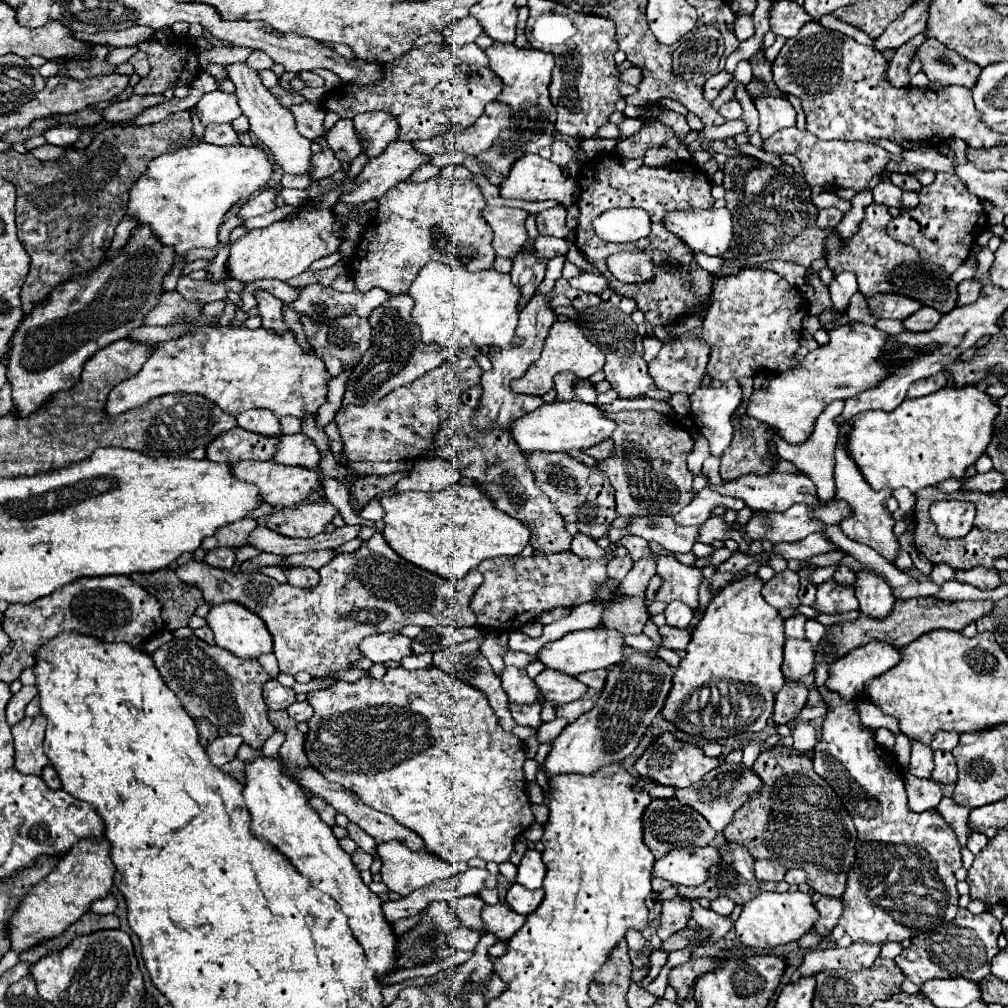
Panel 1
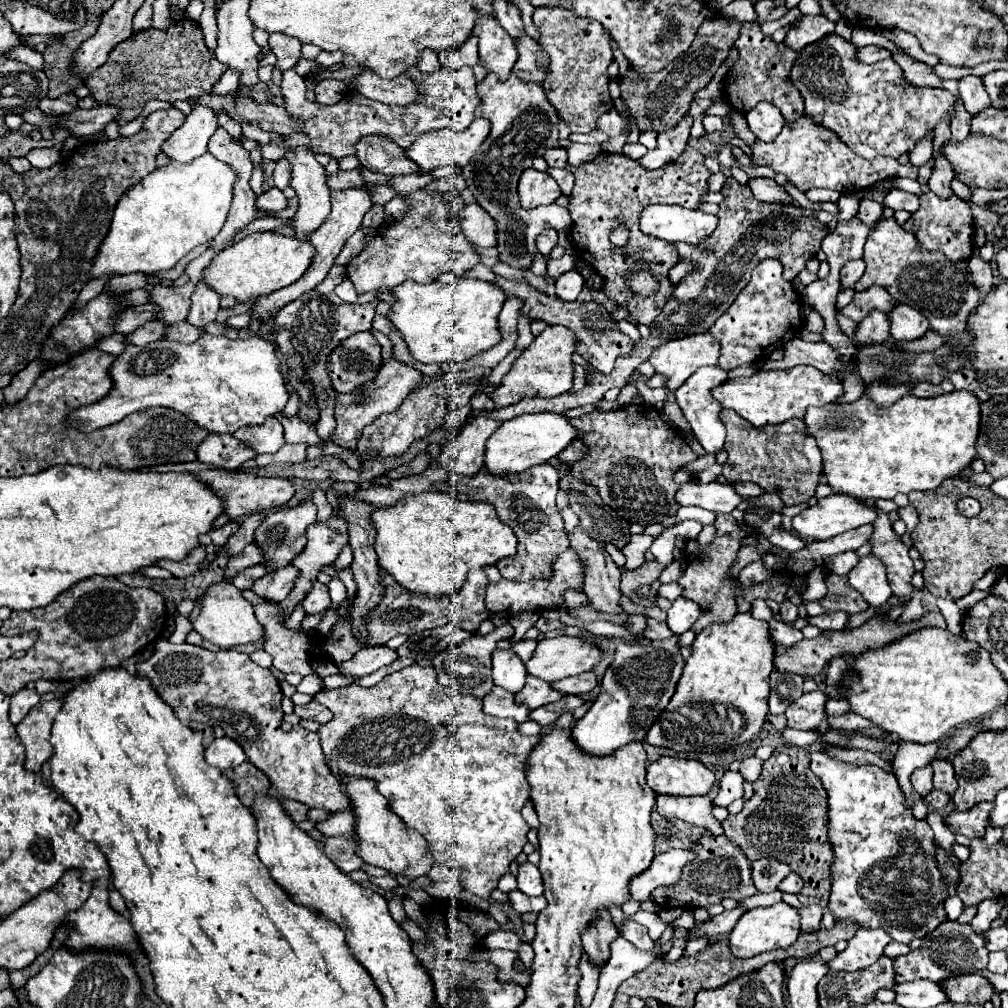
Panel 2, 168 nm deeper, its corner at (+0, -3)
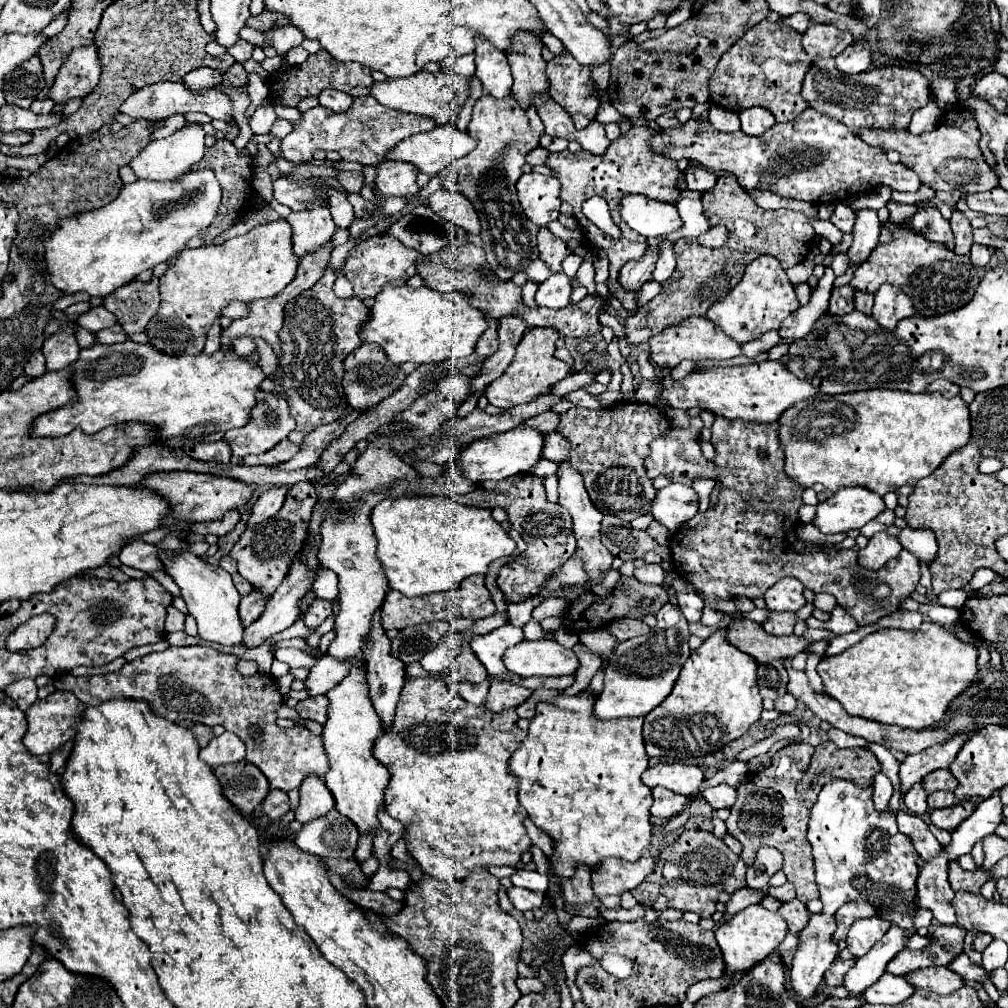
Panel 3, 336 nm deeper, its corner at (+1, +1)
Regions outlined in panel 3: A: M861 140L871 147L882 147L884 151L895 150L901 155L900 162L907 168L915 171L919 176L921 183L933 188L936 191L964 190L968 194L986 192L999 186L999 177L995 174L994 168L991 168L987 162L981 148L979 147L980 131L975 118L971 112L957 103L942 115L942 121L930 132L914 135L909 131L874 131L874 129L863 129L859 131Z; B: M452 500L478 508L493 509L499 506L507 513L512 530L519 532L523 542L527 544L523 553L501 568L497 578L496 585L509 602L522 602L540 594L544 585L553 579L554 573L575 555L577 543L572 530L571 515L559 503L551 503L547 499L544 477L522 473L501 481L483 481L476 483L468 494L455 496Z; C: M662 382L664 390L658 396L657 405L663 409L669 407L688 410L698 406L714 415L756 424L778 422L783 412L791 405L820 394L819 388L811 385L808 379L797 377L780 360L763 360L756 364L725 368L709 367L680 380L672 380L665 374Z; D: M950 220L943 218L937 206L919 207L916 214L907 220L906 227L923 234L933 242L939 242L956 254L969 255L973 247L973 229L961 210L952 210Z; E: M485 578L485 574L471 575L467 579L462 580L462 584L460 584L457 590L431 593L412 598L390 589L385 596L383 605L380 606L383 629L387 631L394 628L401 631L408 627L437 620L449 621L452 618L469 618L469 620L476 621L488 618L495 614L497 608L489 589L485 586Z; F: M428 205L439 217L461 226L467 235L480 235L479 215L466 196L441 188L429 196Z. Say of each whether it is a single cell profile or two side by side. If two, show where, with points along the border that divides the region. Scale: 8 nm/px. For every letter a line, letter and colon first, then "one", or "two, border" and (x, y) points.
A: one
B: one
C: one
D: two, border (950, 220), (949, 224), (952, 229), (954, 249)
E: one
F: one

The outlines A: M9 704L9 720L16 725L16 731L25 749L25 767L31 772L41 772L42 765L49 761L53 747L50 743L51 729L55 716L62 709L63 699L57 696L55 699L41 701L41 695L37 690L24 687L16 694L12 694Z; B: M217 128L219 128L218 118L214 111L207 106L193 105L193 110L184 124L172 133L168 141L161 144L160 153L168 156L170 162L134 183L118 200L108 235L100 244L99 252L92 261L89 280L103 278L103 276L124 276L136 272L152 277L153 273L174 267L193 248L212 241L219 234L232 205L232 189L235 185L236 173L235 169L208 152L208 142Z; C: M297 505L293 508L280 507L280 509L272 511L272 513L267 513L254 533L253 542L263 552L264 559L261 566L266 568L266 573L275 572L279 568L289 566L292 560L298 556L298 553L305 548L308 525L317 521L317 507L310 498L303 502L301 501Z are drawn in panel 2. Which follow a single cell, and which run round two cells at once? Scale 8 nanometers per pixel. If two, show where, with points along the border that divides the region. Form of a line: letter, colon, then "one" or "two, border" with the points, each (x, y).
A: two, border (40, 702), (27, 713), (16, 725)
B: two, border (207, 151), (195, 157), (189, 163), (170, 161)
C: one

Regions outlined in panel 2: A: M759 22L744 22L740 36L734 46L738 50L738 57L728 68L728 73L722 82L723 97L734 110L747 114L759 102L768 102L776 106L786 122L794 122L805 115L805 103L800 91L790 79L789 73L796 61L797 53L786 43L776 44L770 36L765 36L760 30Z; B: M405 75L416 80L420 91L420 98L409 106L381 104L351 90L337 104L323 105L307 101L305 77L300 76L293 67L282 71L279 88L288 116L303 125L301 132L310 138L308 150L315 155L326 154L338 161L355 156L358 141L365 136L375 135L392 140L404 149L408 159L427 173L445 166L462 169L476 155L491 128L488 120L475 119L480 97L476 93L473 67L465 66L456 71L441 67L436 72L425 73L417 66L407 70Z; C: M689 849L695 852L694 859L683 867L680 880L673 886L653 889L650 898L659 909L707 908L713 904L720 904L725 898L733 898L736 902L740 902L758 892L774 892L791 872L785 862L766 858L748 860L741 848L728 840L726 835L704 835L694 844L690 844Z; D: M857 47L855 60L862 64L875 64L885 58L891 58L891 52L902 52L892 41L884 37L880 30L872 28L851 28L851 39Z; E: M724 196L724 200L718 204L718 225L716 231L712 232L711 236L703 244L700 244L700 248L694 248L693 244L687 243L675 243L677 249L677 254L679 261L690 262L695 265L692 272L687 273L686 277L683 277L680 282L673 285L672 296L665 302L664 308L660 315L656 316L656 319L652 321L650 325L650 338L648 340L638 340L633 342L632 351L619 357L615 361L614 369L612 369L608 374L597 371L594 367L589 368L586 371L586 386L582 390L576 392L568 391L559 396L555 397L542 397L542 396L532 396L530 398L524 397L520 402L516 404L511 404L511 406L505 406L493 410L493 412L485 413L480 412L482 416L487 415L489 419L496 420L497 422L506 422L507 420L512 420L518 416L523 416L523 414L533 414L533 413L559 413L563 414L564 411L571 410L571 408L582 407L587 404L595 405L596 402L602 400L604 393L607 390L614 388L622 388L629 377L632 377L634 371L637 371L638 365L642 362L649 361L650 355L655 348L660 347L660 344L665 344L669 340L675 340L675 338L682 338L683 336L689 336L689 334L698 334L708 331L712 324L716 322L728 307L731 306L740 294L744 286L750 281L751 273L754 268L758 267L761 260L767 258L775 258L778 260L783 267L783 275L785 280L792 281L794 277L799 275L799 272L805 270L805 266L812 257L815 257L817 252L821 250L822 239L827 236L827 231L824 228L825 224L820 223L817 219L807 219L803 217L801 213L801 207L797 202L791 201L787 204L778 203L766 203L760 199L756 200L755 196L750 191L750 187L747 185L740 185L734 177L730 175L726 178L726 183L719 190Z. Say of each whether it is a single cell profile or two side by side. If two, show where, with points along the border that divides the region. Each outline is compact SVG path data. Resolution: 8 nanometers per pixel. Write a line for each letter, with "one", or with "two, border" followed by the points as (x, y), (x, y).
A: one
B: two, border (475, 119), (461, 130), (443, 127), (425, 131), (404, 149)
C: two, border (752, 861), (750, 865), (751, 880), (759, 891)
D: two, border (857, 48), (859, 46), (876, 44), (885, 47), (890, 52)
E: one

